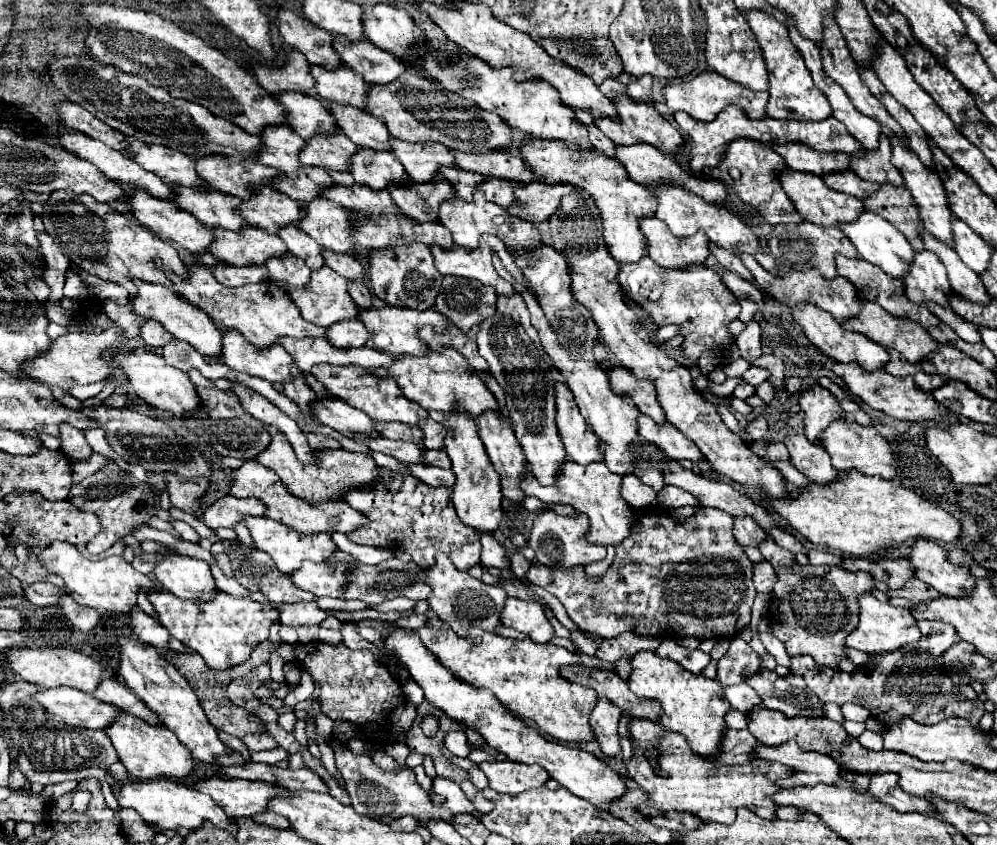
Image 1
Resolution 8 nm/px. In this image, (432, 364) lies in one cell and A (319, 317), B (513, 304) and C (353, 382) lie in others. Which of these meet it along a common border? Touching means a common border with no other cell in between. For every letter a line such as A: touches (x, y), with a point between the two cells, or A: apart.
A: apart
B: apart
C: touches (399, 389)

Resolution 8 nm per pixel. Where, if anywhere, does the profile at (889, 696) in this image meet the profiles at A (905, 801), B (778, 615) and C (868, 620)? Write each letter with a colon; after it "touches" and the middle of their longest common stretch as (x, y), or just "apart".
A: apart
B: touches (815, 661)
C: touches (902, 646)

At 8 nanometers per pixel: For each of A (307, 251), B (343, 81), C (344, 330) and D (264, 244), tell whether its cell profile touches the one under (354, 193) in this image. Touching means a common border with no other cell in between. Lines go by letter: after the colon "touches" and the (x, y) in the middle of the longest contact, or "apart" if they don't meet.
A: apart
B: apart
C: apart
D: apart

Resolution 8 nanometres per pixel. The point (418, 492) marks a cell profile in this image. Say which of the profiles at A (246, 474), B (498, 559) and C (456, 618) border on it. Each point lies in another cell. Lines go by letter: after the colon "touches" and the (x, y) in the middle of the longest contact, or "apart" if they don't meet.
A: touches (355, 510)
B: touches (480, 547)
C: touches (449, 558)

